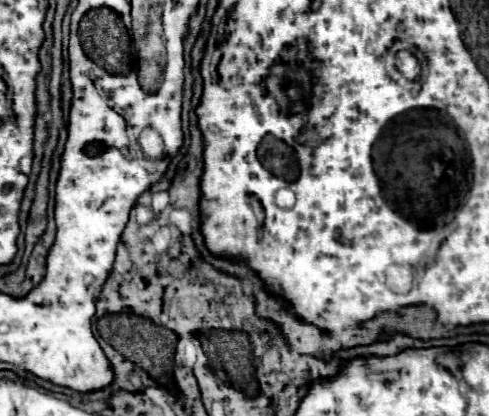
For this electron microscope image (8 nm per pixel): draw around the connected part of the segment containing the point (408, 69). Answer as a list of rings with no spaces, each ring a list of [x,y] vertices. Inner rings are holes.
[[[406,50],[399,51],[395,55],[396,67],[400,69],[400,73],[402,73],[406,79],[419,79],[424,73],[421,62],[415,56],[414,53]]]

